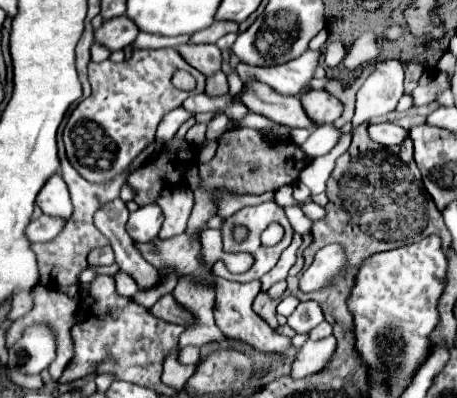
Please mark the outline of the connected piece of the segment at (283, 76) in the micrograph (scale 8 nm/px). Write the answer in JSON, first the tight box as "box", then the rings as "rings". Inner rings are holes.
{"box":[237,50,319,96],"rings":[[[307,50],[299,60],[287,62],[283,66],[271,66],[271,70],[259,70],[241,62],[237,72],[245,82],[257,78],[283,96],[299,96],[309,88],[309,82],[313,80],[313,74],[319,66],[319,56],[319,50]]]}

